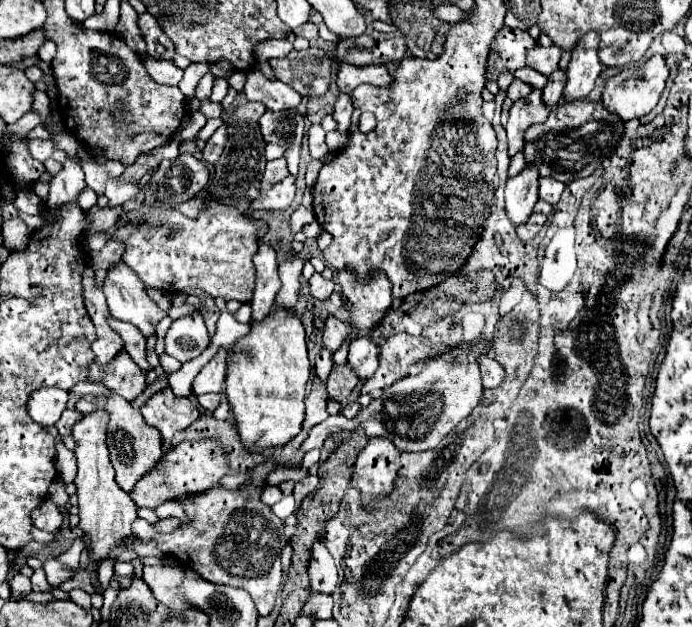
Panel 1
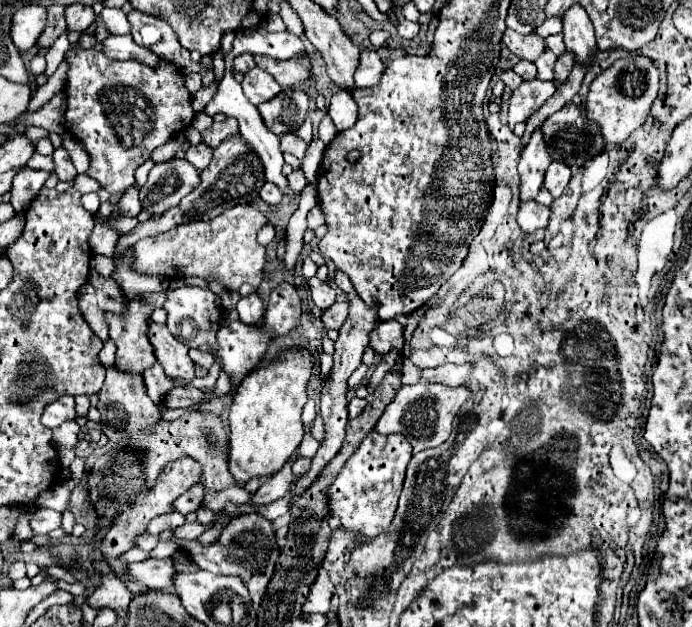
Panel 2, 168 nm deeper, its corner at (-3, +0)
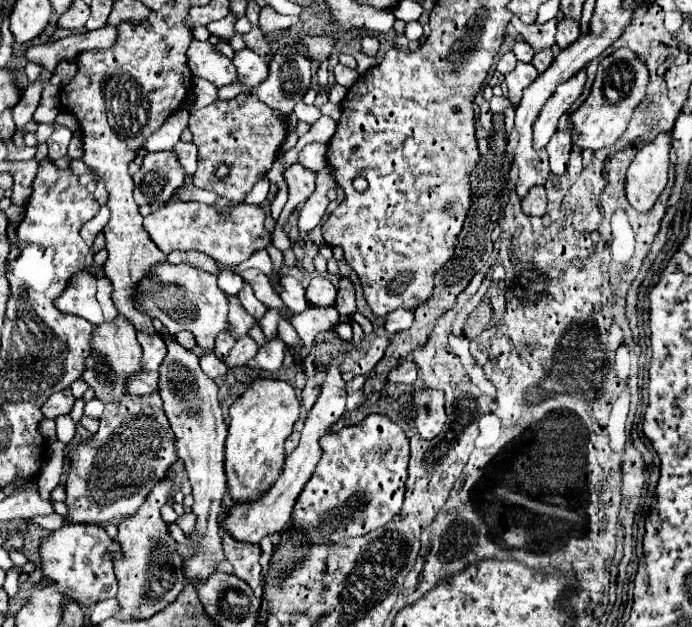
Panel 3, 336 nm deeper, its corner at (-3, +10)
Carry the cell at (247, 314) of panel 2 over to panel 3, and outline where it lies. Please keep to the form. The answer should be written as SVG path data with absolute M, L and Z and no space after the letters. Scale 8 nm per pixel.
M220 268L220 274L218 274L218 284L220 288L226 292L226 294L238 294L242 290L242 280L236 272L232 272L232 268Z

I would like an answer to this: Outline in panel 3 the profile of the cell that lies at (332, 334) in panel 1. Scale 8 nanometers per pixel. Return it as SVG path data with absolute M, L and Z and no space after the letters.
M348 278L340 280L338 296L334 308L340 312L340 316L352 316L356 312L356 302L354 302L354 286Z

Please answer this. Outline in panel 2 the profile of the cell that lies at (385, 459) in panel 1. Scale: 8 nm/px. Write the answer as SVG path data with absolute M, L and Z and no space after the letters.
M372 430L348 458L336 480L328 488L328 516L350 534L378 536L384 532L398 508L406 466L412 456L412 446L402 434L380 434Z

